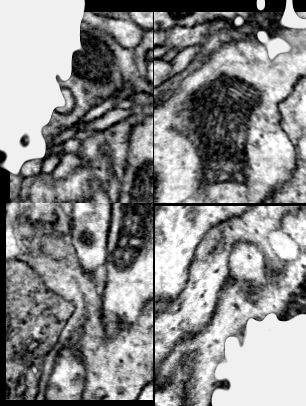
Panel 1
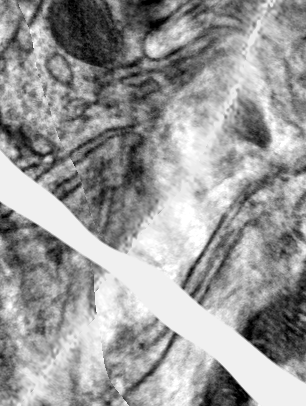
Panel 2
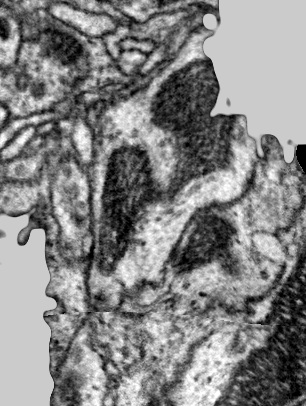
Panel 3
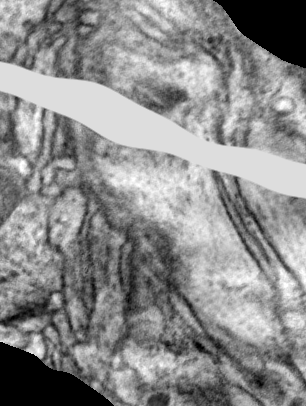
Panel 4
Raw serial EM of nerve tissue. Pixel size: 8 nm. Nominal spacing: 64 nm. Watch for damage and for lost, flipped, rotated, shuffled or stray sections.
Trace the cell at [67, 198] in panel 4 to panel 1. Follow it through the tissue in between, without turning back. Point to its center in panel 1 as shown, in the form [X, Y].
[68, 164]

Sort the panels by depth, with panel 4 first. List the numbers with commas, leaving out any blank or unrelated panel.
4, 2, 1, 3

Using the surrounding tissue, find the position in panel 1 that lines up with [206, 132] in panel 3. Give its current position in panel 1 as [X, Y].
[220, 144]

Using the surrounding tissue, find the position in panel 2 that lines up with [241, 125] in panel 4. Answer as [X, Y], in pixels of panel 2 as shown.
[269, 205]

